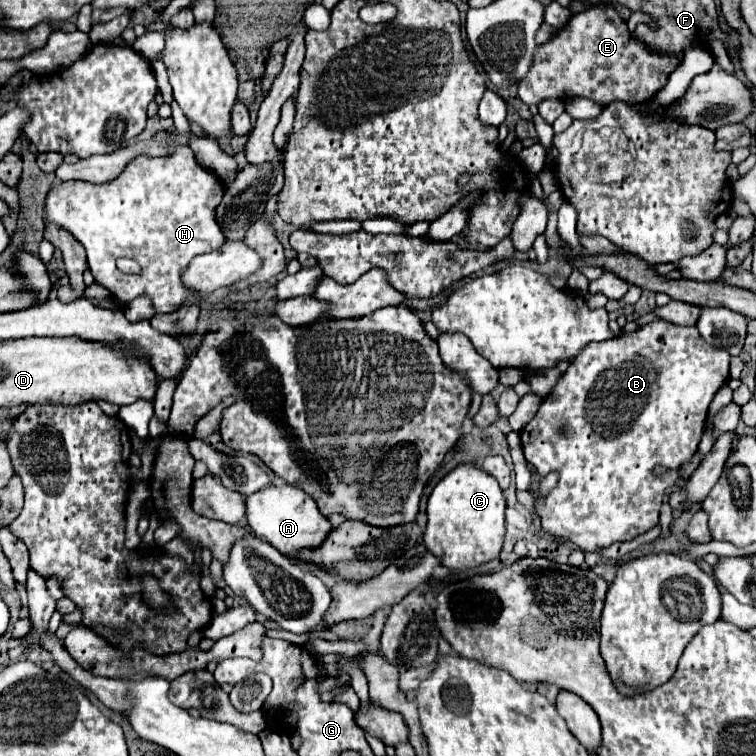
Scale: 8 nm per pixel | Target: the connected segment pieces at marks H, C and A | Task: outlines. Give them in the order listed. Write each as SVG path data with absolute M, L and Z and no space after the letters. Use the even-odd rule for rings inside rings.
M176 147L174 155L170 157L154 157L154 159L148 159L144 155L136 157L114 183L106 185L92 185L82 181L58 183L46 197L44 219L70 231L84 245L88 253L88 267L94 279L100 285L104 285L118 303L130 303L132 299L146 295L152 299L158 313L172 313L192 297L192 293L186 287L182 287L180 279L182 271L196 255L216 251L226 241L216 221L216 207L222 201L222 195L224 195L224 185L216 179L216 175L198 165L192 149ZM120 257L134 259L140 265L142 273L132 275L118 271L116 259Z
M472 463L458 465L432 491L428 499L428 525L424 531L424 545L438 557L446 569L464 573L480 567L500 555L504 539L504 509L506 501L498 481L490 479Z
M286 483L282 487L268 485L266 489L250 495L246 499L246 519L248 519L250 529L258 537L266 539L282 555L292 559L292 563L306 565L310 571L314 571L314 565L300 561L300 551L320 547L324 543L324 539L328 537L328 533L332 531L328 517L324 517L318 511L316 501L308 493L304 493L302 489L298 489L294 485L286 485Z

